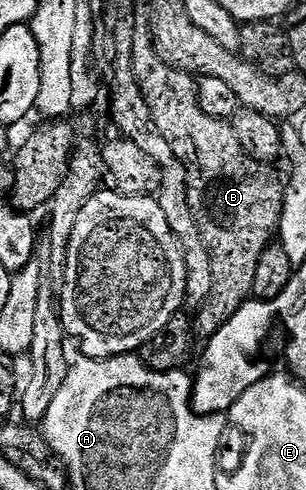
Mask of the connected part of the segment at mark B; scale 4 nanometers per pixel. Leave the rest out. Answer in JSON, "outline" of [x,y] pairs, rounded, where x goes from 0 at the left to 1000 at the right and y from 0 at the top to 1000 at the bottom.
{"outline":[[[444,41],[428,141],[448,153],[474,210],[487,210],[487,227],[500,227],[500,251],[513,251],[513,267],[552,284],[565,316],[605,341],[618,422],[631,431],[631,447],[644,447],[657,488],[670,488],[670,504],[683,504],[683,531],[696,537],[696,594],[683,594],[683,610],[670,610],[663,624],[634,641],[631,671],[654,690],[686,692],[699,680],[722,676],[722,667],[735,667],[735,659],[748,659],[748,651],[761,651],[761,643],[775,643],[775,635],[820,606],[840,537],[853,537],[853,520],[892,498],[912,473],[931,369],[899,355],[895,335],[801,316],[801,300],[775,292],[775,276],[761,276],[752,247],[696,243],[657,227],[641,159],[621,149],[552,137],[552,129],[526,129],[507,102],[507,82],[493,78],[490,41]]]}

